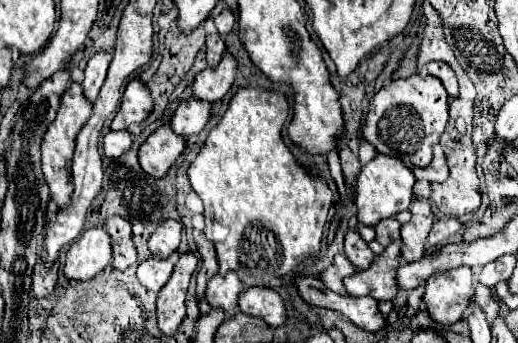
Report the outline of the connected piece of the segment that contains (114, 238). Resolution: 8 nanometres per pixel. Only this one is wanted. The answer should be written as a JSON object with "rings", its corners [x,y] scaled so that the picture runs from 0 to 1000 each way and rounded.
{"rings":[[[218,627],[203,638],[203,662],[214,691],[218,778],[230,790],[241,790],[264,761],[264,732],[253,697],[253,650],[230,627]]]}

